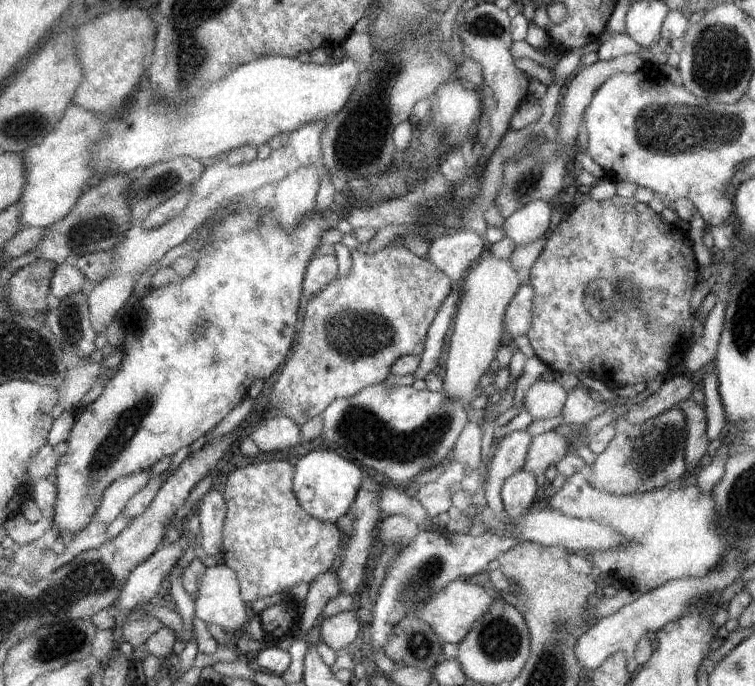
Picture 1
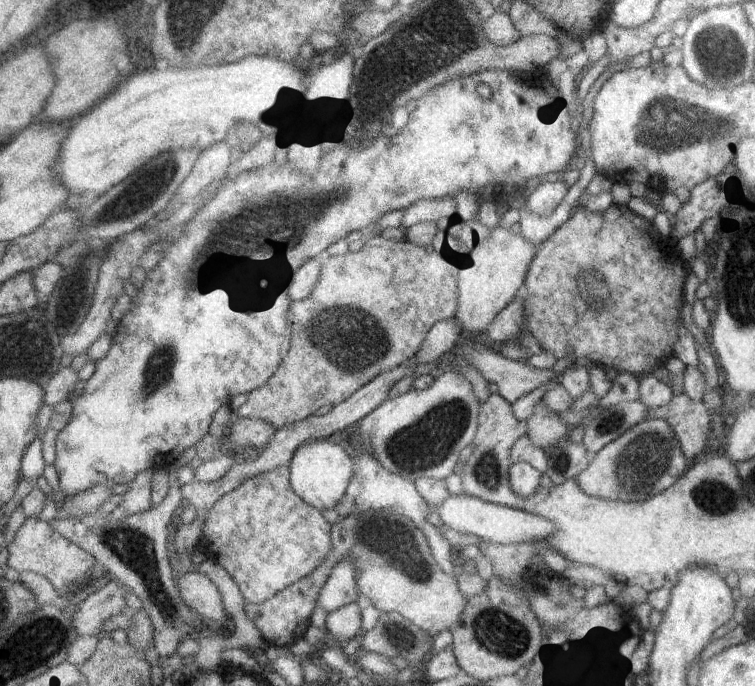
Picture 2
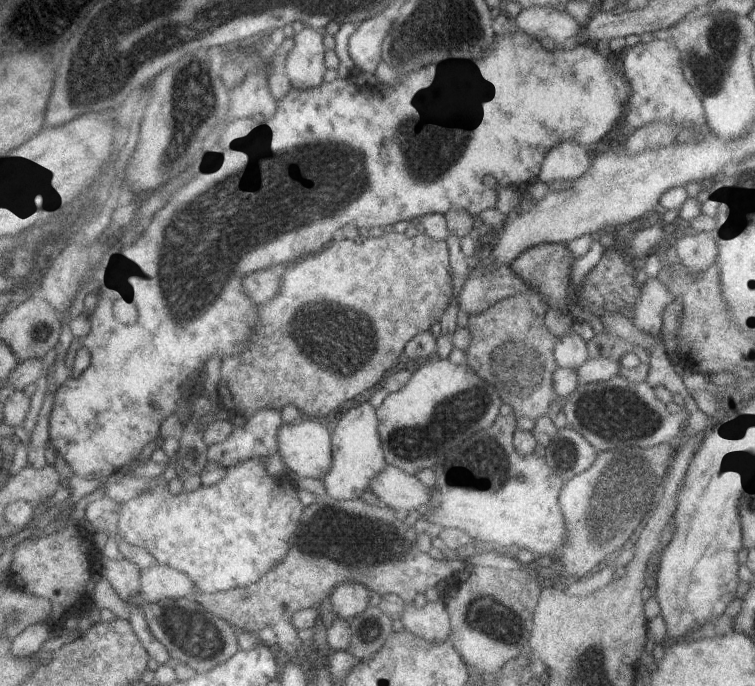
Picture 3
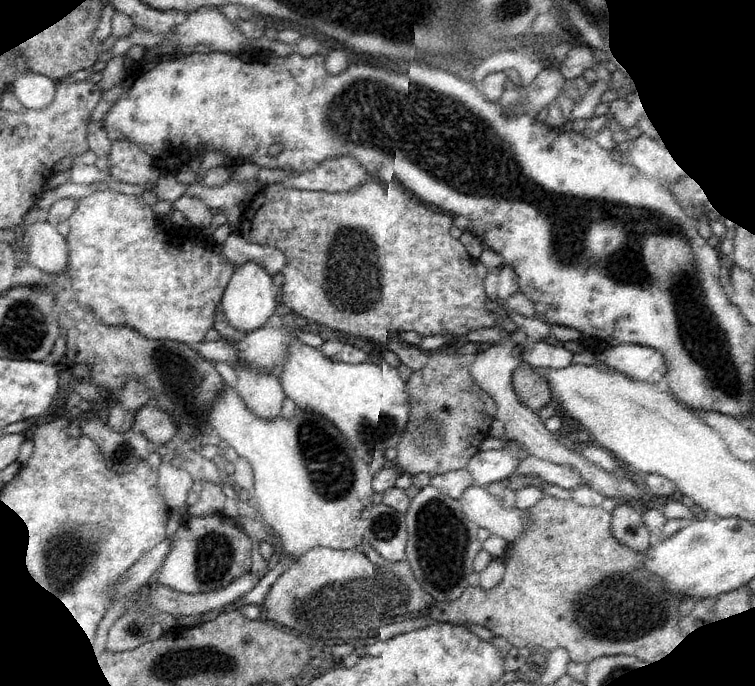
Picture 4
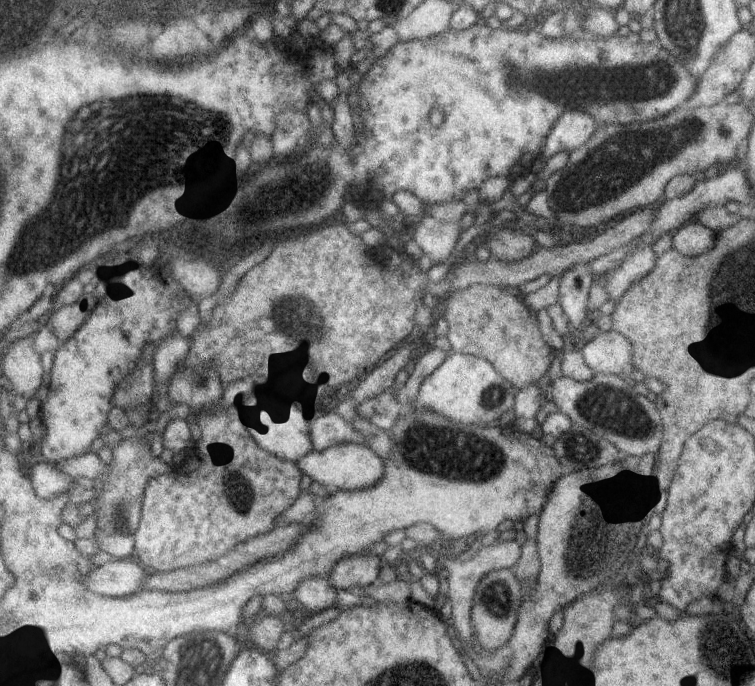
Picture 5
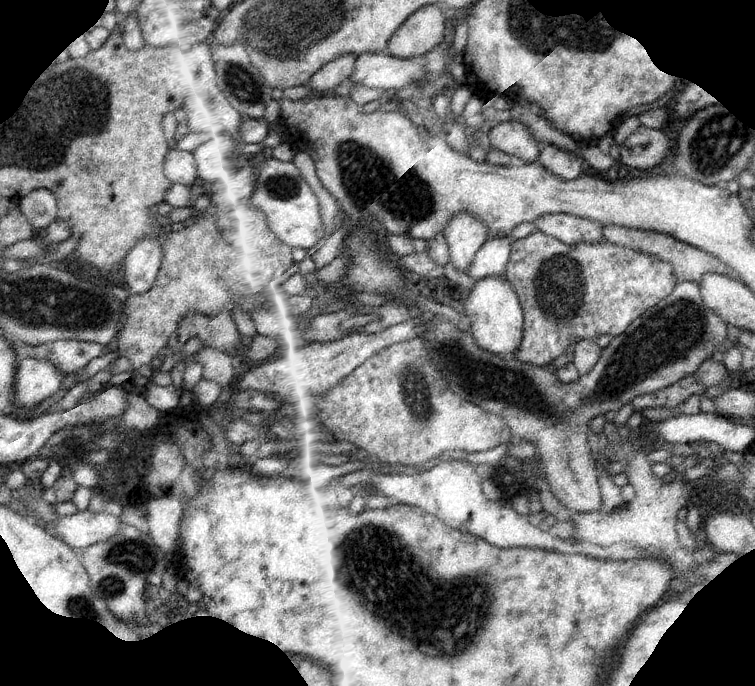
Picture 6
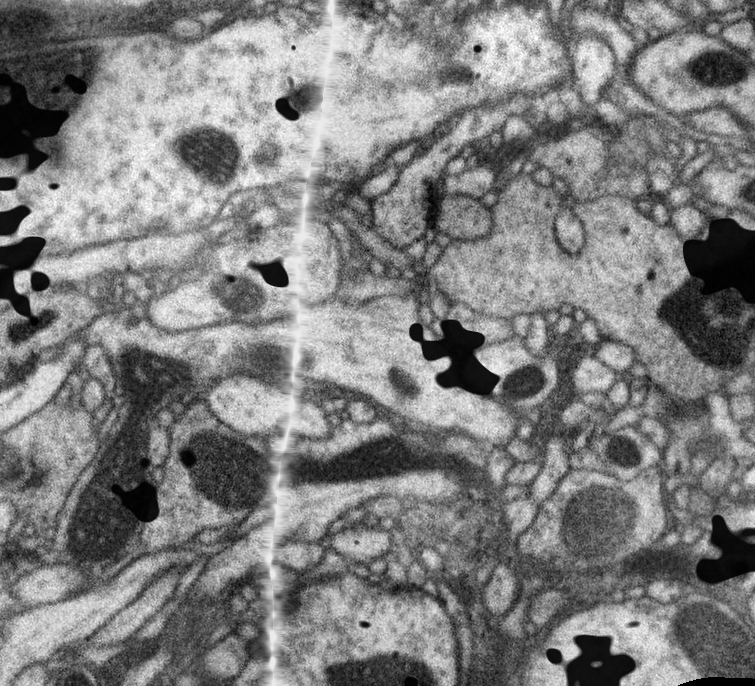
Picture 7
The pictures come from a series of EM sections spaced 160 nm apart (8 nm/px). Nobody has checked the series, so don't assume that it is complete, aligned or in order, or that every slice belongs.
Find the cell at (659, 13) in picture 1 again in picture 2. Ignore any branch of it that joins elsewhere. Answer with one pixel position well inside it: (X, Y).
(638, 3)

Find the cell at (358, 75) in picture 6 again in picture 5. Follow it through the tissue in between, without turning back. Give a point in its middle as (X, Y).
(464, 576)

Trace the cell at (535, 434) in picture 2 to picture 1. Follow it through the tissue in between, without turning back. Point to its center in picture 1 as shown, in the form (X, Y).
(546, 449)

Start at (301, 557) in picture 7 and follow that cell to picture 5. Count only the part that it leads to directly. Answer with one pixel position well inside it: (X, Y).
(316, 594)

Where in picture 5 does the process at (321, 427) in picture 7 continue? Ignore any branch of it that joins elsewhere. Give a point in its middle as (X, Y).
(352, 467)

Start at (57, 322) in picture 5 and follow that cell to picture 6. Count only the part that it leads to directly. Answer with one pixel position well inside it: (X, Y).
(662, 343)

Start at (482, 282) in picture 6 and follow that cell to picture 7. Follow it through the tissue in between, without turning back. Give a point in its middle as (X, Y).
(253, 407)

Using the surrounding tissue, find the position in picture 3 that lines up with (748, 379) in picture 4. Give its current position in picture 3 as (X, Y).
(636, 63)

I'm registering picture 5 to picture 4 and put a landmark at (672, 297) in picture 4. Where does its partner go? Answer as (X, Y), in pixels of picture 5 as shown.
(526, 85)

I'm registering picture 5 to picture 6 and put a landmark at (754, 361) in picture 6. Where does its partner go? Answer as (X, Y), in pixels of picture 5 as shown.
(32, 540)

